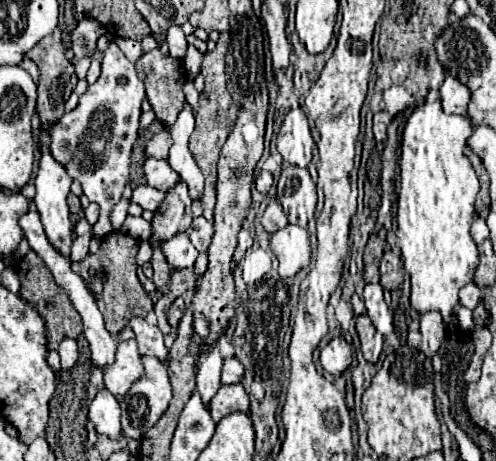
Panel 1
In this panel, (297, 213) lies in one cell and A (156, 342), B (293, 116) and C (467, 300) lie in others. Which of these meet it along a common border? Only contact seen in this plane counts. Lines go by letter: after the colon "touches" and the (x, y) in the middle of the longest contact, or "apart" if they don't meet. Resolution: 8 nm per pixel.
A: apart
B: touches (295, 164)
C: apart

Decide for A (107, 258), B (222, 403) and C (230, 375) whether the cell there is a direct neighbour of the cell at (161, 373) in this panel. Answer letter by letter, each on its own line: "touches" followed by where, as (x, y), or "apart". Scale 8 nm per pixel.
A: apart
B: apart
C: apart

